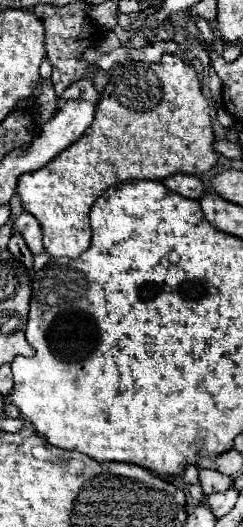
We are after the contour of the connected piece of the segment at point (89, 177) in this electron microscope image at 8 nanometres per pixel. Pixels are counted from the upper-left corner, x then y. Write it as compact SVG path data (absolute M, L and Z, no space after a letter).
M163 54L159 62L131 62L121 66L105 86L97 104L93 124L77 138L69 148L59 152L43 168L23 174L17 184L17 194L25 212L31 212L43 230L45 252L61 258L77 258L91 246L89 212L95 200L119 182L129 180L165 180L173 174L203 174L217 164L217 152L213 148L215 134L211 126L209 100L201 92L197 72L175 54Z

